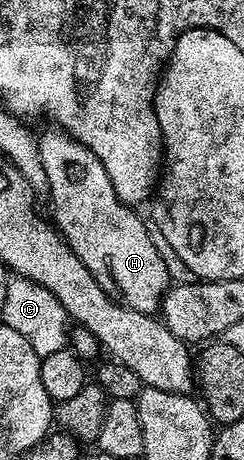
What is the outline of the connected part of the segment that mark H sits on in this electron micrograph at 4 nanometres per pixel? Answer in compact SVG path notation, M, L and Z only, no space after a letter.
M48 128L44 135L39 135L38 143L41 156L42 166L46 170L46 180L49 181L49 194L47 201L52 202L51 221L57 230L60 231L60 237L68 243L69 248L78 256L78 260L82 260L82 264L86 264L86 268L90 268L90 276L94 276L94 280L98 280L98 284L102 288L102 292L106 292L106 296L119 299L123 305L129 306L134 312L142 312L143 314L155 315L161 309L164 296L170 289L170 279L166 264L162 264L162 256L158 256L158 248L154 248L154 243L150 240L150 235L146 232L146 224L141 215L136 215L131 205L124 202L118 196L118 192L114 192L114 184L110 184L110 176L106 176L106 168L102 168L102 164L98 160L98 156L94 156L94 152L90 152L82 144L78 144L68 134L59 128Z

